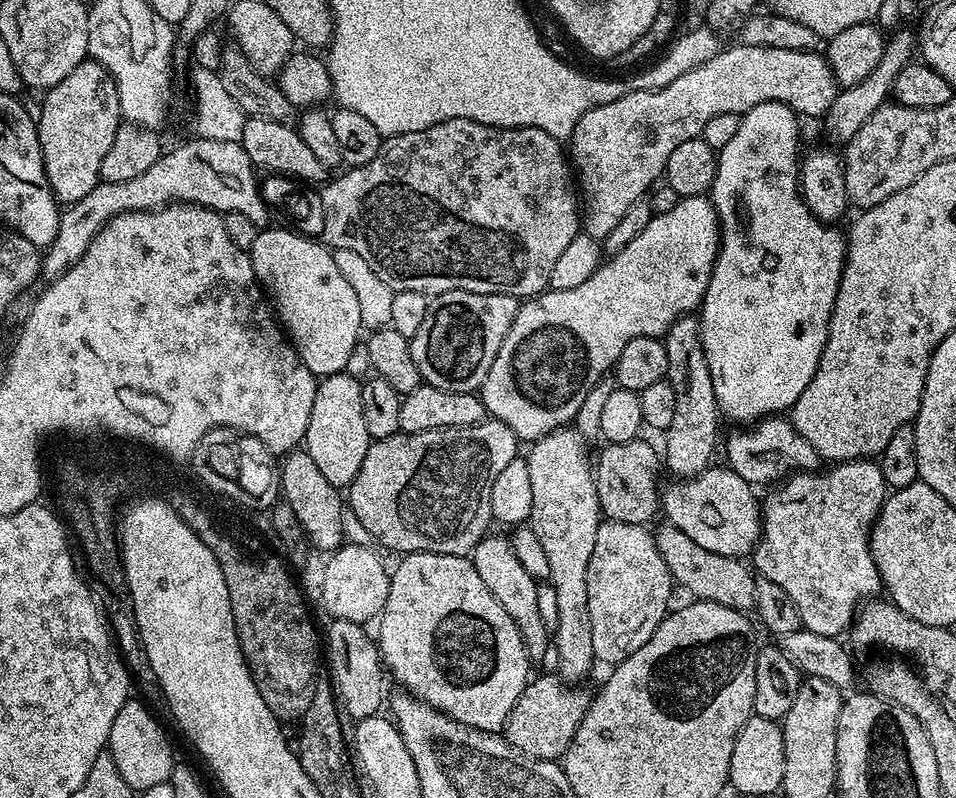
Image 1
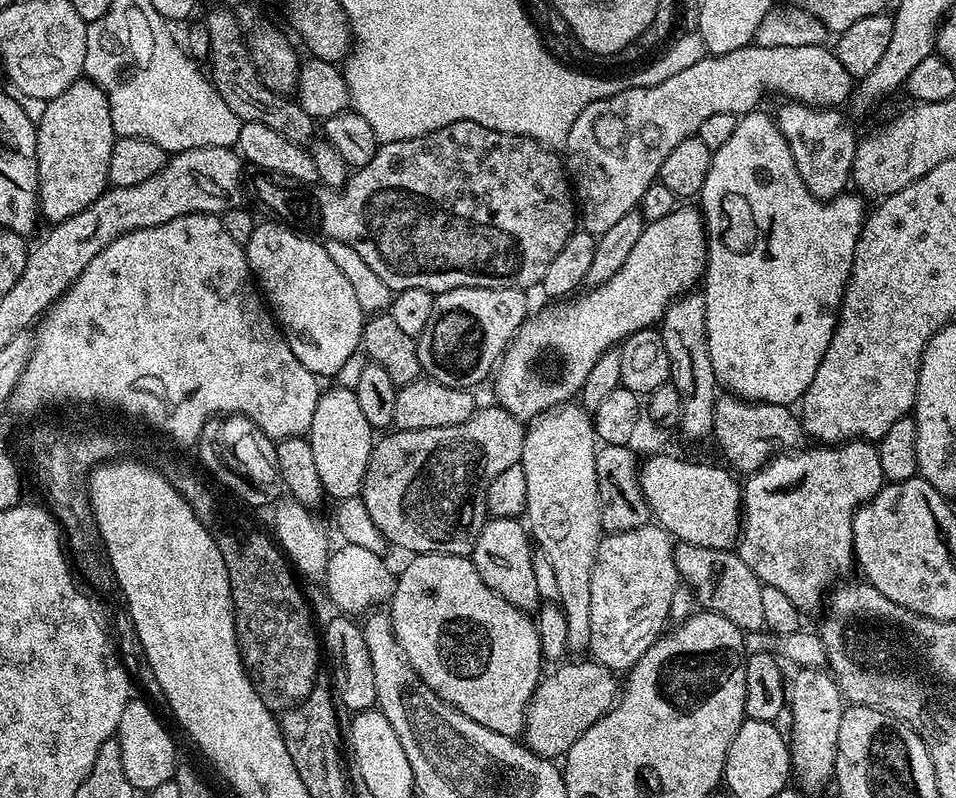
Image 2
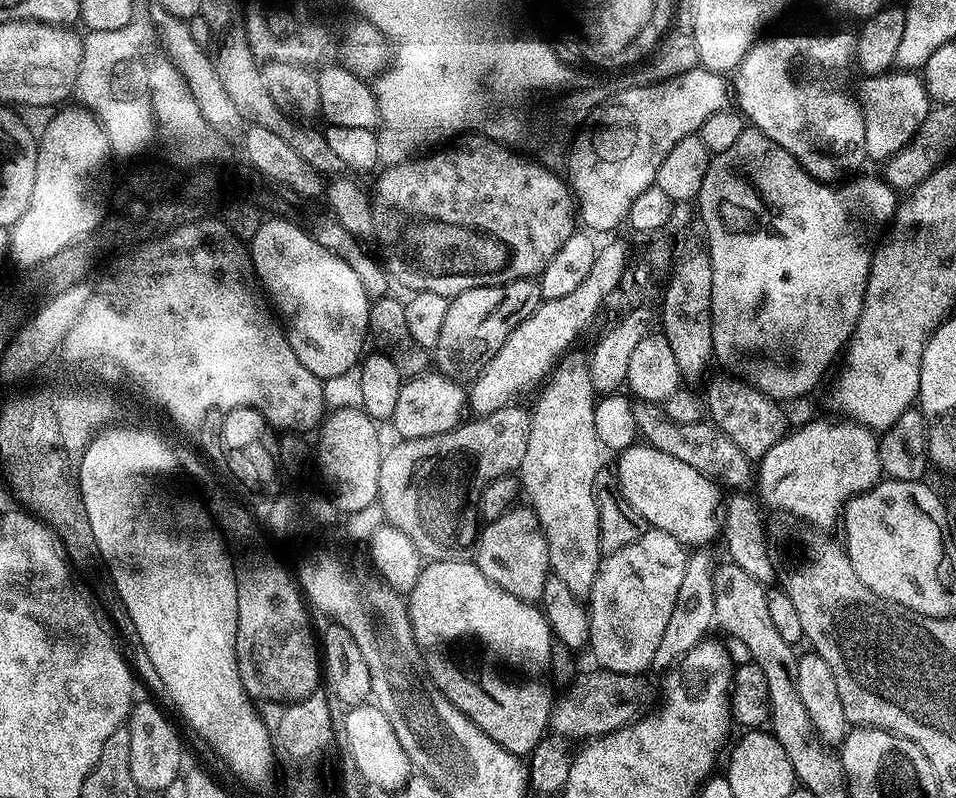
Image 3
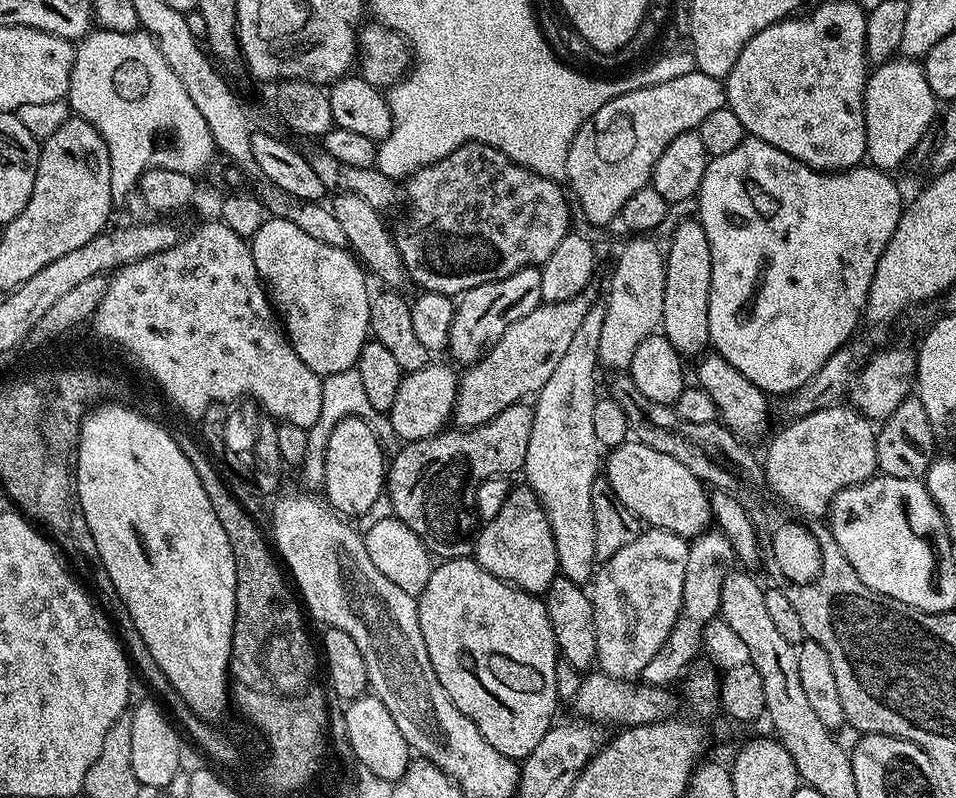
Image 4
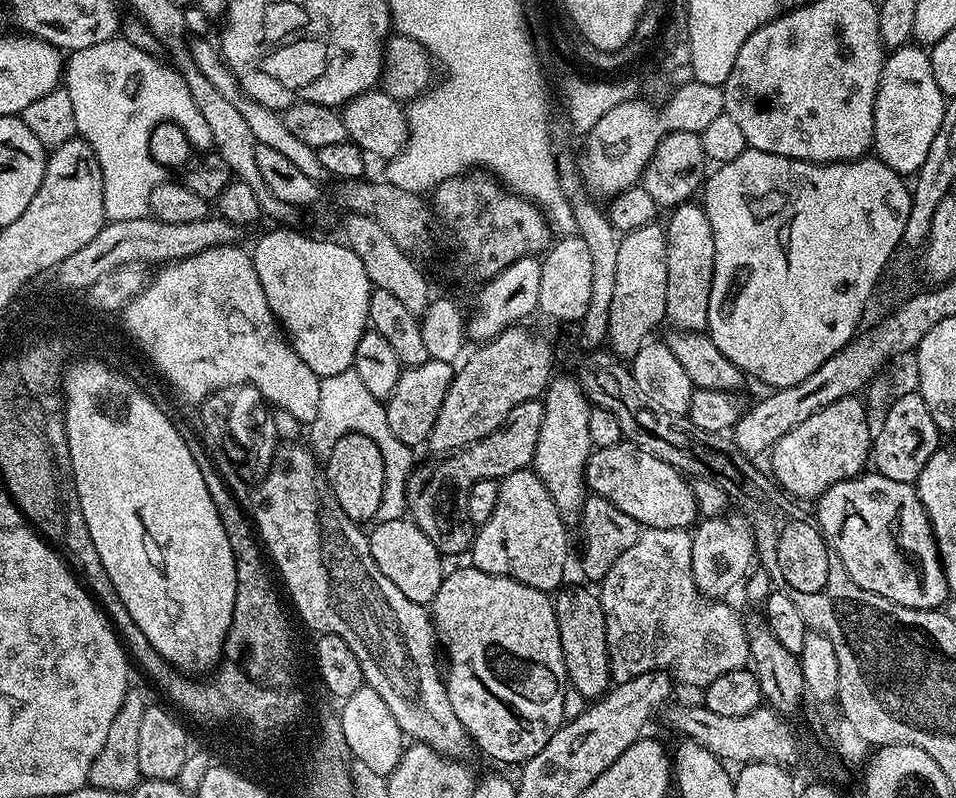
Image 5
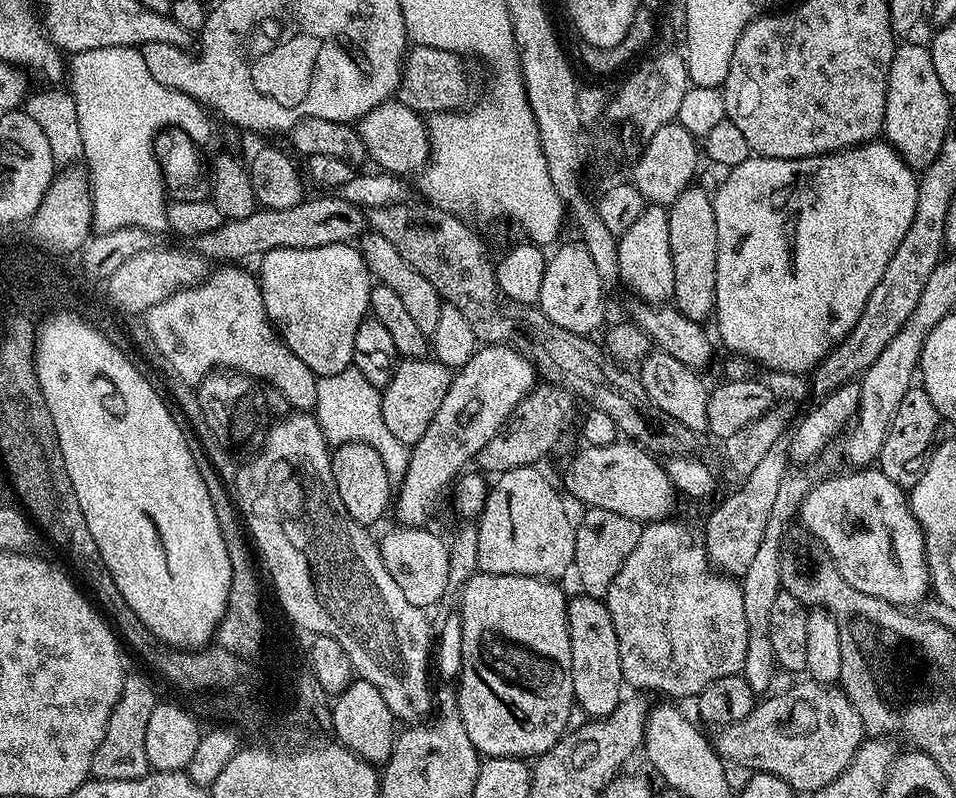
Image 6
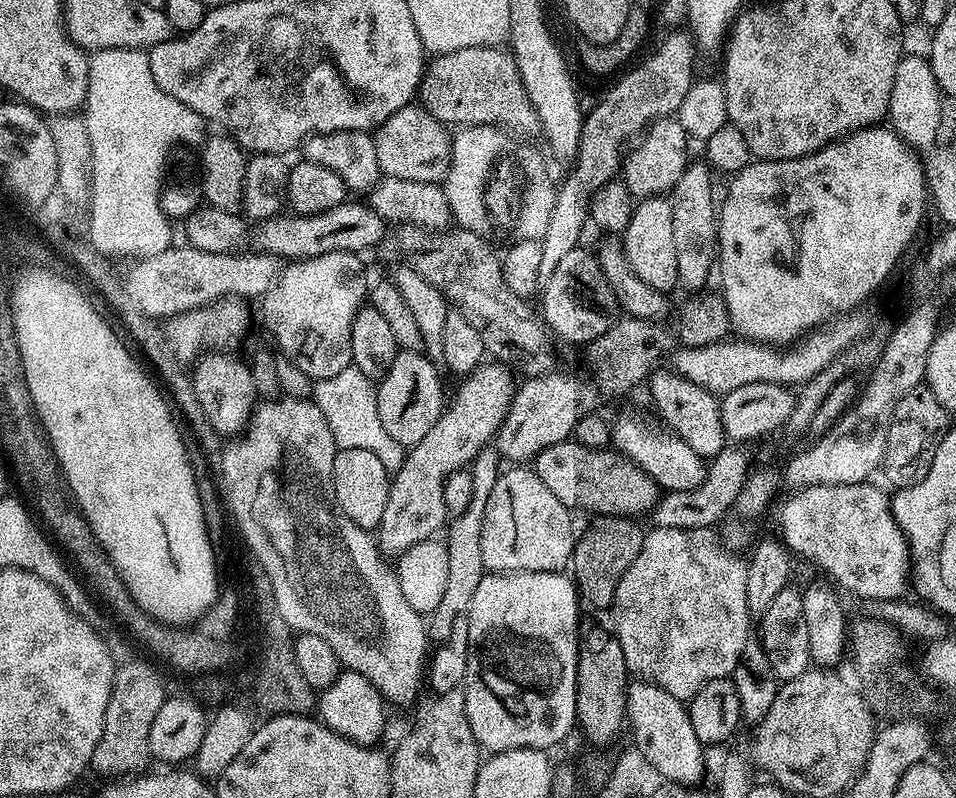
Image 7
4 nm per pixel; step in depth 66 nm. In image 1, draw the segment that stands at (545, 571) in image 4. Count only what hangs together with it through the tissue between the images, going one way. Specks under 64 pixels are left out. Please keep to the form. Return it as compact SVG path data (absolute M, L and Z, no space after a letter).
M485 535L476 543L476 549L470 553L474 570L478 570L478 578L486 582L490 594L502 602L502 610L514 618L518 630L524 639L524 649L528 652L529 661L536 662L550 652L550 624L544 621L544 612L540 609L540 592L538 582L530 574L526 574L522 562L518 562L518 554L514 554L511 539L500 536Z

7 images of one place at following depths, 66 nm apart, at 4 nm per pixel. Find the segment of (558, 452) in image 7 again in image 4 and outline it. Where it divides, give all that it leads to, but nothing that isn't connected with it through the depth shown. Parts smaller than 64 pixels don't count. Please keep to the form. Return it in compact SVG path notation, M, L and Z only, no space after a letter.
M625 442L607 453L602 472L605 477L608 475L606 483L612 495L621 504L625 504L628 511L635 514L647 527L661 528L670 534L678 534L685 538L695 538L709 531L714 517L710 492L705 481L701 480L696 472L686 470L682 462L670 458L670 454L662 454L639 442Z

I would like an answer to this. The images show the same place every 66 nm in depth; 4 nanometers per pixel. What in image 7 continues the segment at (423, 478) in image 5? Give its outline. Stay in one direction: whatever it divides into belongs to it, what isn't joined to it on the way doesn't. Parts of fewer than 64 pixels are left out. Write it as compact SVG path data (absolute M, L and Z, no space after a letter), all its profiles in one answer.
M549 370L542 376L528 376L525 384L515 389L512 407L508 409L495 447L508 462L532 462L539 452L569 439L582 416L593 415L600 396L592 384L568 372Z

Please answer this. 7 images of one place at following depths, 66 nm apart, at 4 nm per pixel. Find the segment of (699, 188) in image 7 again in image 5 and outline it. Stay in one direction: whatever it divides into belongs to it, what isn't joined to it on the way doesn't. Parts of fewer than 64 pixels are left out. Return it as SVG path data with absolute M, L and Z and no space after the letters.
M699 203L679 204L667 213L668 224L664 228L666 238L666 320L673 329L682 332L708 331L710 314L710 286L714 282L714 230L710 230L710 218L706 218Z

